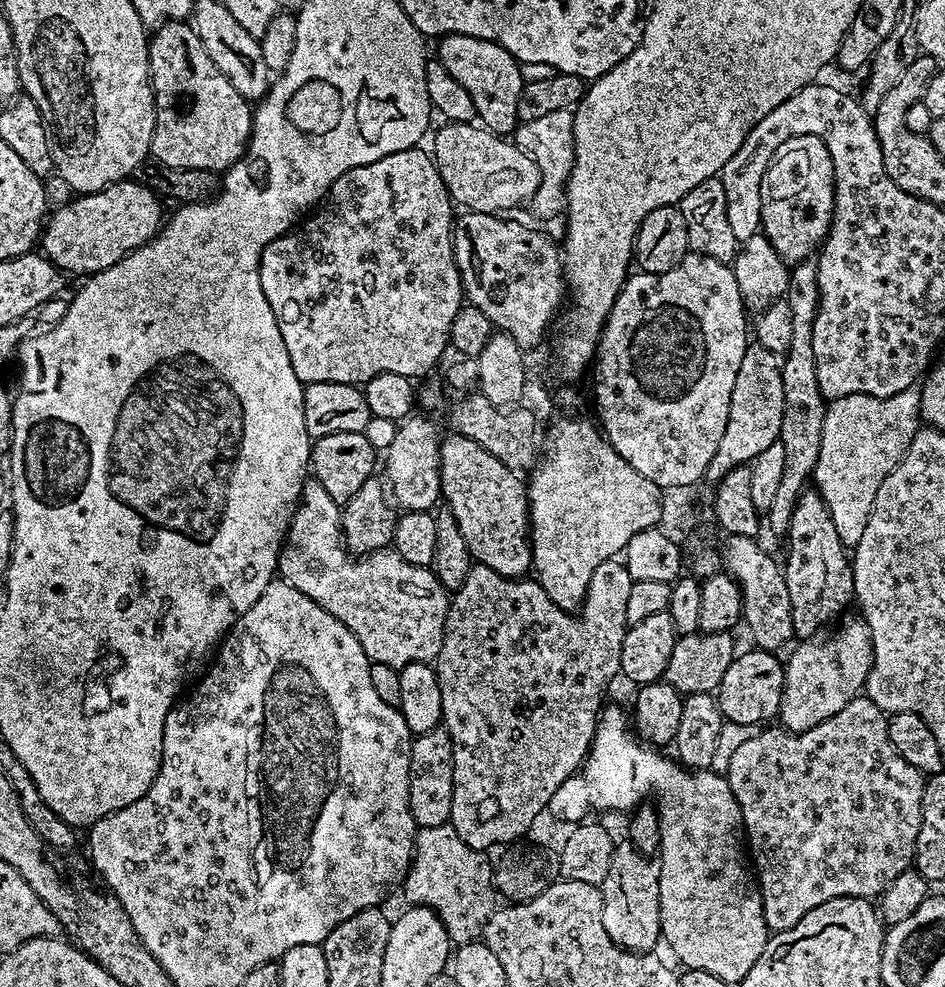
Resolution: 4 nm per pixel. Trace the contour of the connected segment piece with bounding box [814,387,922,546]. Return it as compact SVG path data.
M915 387L886 397L850 394L827 405L822 426L822 446L814 473L814 488L826 502L830 518L834 520L834 530L838 530L840 540L846 546L854 546L862 538L862 530L866 530L874 498L878 494L878 486L882 486L884 479L896 469L921 424L920 393Z

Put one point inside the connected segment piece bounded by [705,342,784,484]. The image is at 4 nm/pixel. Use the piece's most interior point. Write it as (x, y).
(753, 423)

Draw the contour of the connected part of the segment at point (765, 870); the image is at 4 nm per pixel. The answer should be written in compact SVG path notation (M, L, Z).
M864 694L857 696L846 706L842 706L842 710L838 710L838 714L818 722L818 726L805 732L789 732L780 726L765 728L768 729L758 733L757 736L749 734L746 742L737 746L729 758L726 779L730 790L734 790L734 798L738 798L738 806L742 810L746 844L750 849L751 859L754 861L754 876L760 889L764 917L772 932L781 932L797 924L803 916L810 914L810 910L814 910L834 898L843 896L879 897L891 880L898 878L898 874L902 874L907 868L913 867L916 859L916 839L920 829L926 776L914 766L910 766L910 762L906 762L906 758L902 758L902 754L898 754L898 750L894 750L894 742L890 742L888 733L888 716L878 706L874 706L874 702Z

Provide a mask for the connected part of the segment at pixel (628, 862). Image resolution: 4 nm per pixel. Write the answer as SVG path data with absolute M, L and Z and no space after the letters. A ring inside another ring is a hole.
M617 843L612 850L610 870L602 885L604 905L602 926L606 934L620 948L630 952L651 953L662 940L660 930L660 870L649 857L644 856L633 844Z

